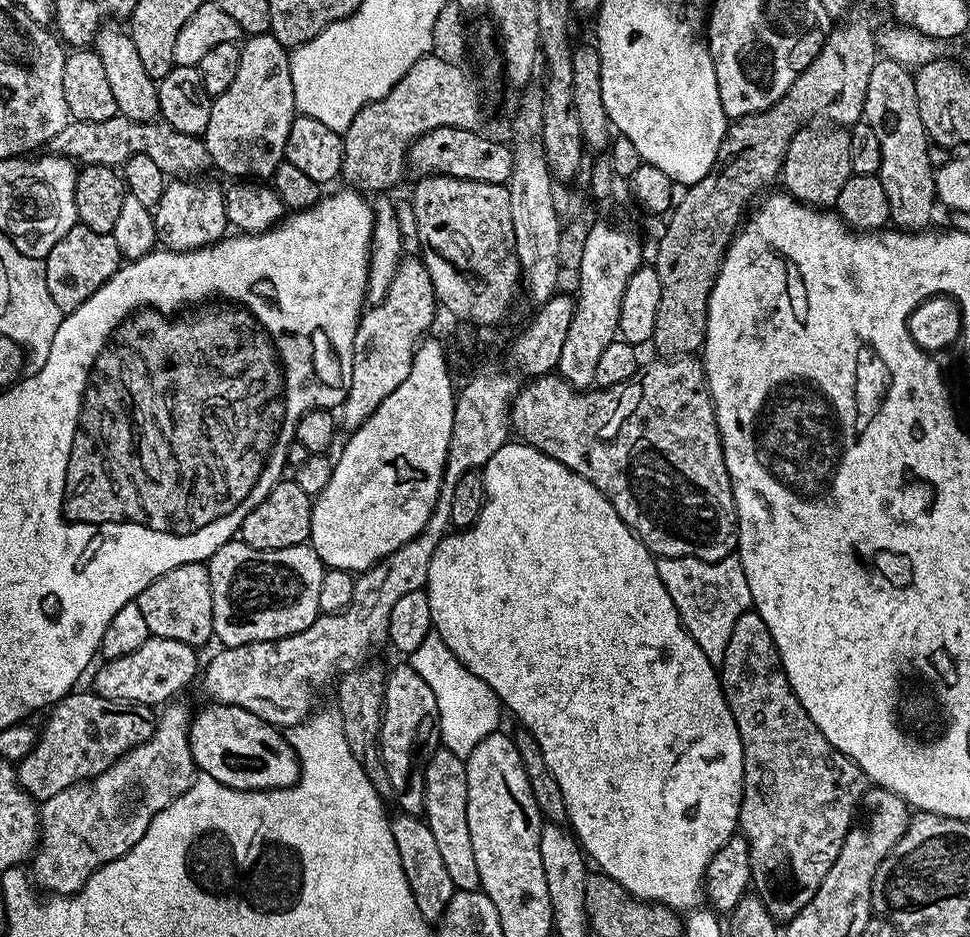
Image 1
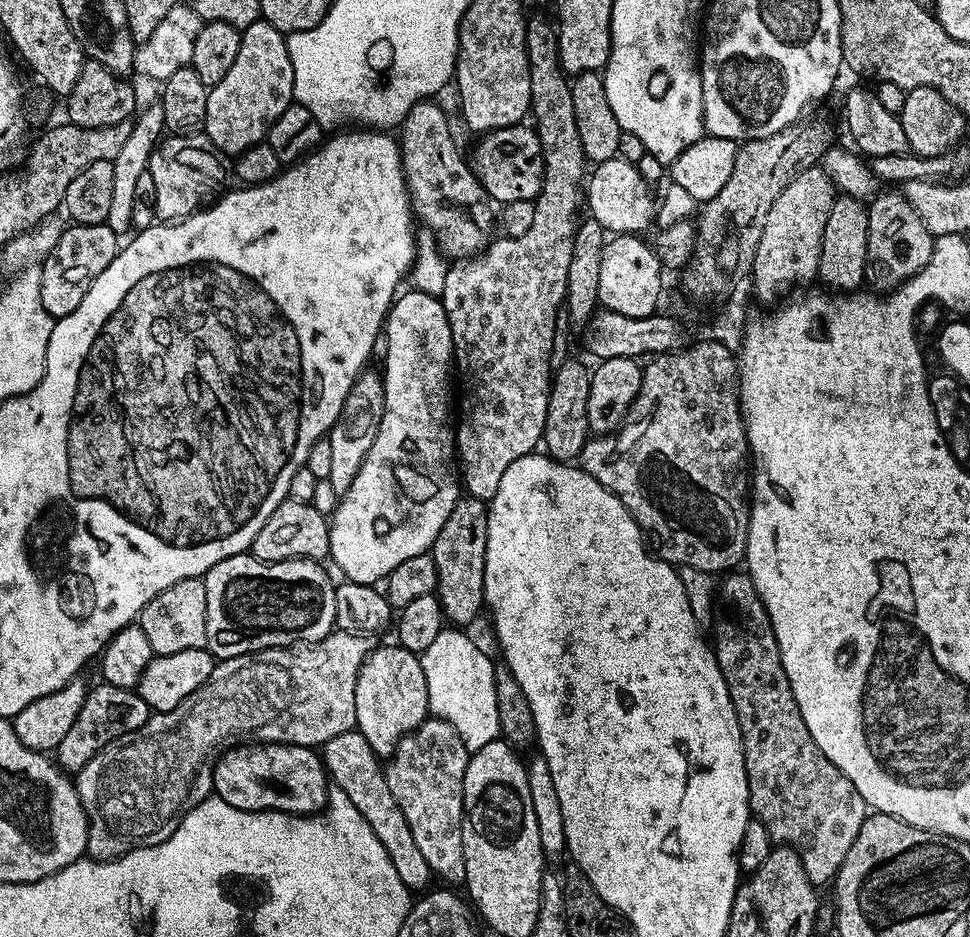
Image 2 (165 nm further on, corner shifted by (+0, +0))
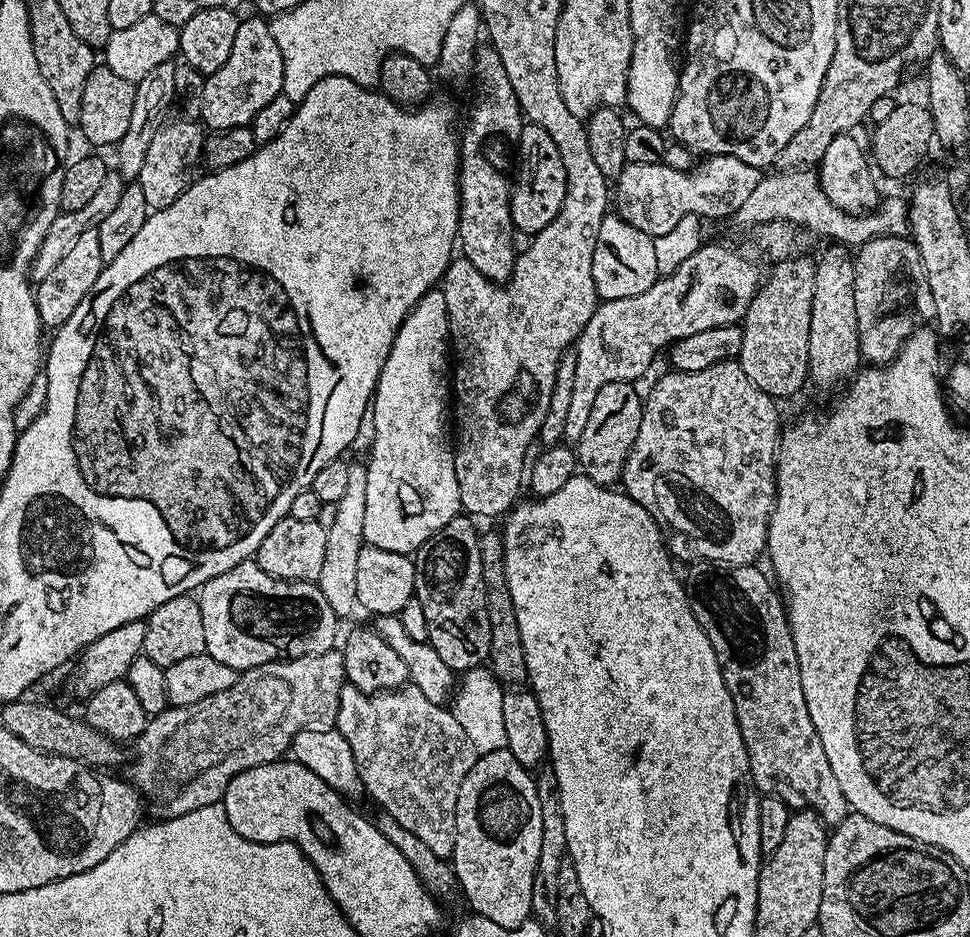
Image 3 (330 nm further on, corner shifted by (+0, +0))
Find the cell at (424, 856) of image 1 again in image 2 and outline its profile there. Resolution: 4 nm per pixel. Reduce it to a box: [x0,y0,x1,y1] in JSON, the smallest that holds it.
[322,730,434,894]

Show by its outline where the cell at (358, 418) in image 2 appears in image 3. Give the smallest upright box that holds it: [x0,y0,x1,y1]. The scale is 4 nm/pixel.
[318,463,367,618]

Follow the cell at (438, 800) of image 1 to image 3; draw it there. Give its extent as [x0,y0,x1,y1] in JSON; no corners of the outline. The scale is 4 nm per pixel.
[335,683,477,857]

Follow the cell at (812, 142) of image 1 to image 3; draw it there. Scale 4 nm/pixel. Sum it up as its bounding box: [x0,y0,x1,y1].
[739,255,816,398]

